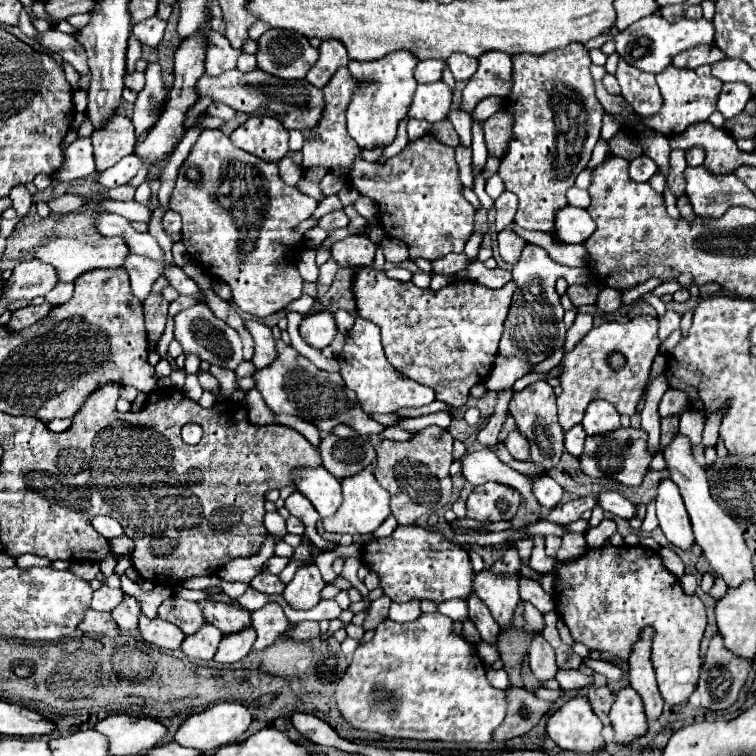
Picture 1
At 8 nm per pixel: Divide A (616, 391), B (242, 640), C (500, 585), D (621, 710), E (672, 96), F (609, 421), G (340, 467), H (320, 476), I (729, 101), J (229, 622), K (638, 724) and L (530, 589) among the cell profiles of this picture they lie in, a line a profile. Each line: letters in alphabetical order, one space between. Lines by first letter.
A
B
C
D K
E
F
G
H
I
J
L

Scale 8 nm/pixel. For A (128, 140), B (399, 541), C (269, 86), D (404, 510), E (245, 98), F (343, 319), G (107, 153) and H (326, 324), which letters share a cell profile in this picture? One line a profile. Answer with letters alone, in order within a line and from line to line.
A G
B
C E
D
F
H

